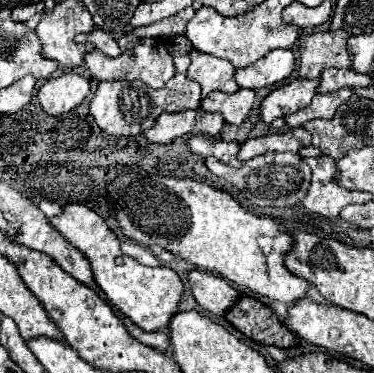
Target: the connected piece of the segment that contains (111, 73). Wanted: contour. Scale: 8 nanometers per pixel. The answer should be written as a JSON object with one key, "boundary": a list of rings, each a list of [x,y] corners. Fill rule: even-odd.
{"boundary":[[[125,34],[119,38],[119,48],[121,48],[121,56],[117,56],[117,58],[109,58],[101,50],[93,50],[93,52],[85,54],[85,64],[93,78],[97,78],[99,82],[141,80],[141,82],[149,84],[151,88],[163,88],[175,76],[175,64],[173,64],[173,58],[171,58],[163,38],[137,38],[133,34]]]}

